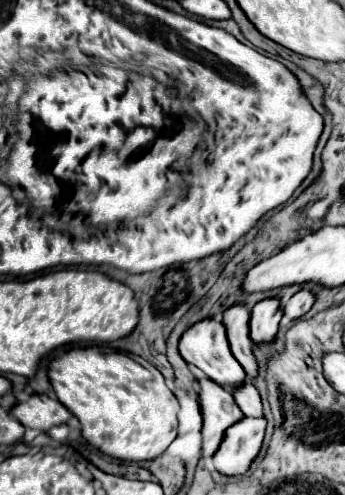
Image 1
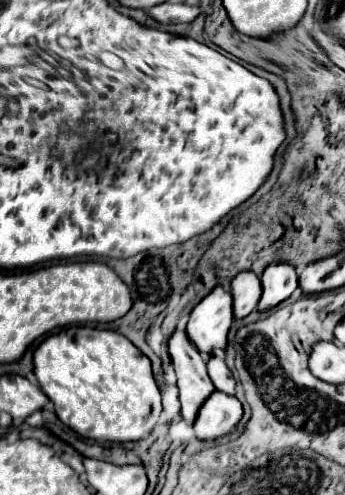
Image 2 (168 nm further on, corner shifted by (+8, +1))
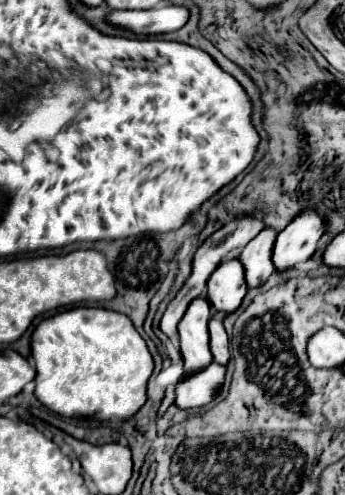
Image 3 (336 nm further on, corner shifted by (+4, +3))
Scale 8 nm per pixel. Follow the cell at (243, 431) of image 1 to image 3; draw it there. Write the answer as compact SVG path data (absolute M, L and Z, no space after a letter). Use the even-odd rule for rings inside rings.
M212 363L200 375L192 375L192 379L178 381L176 385L176 405L180 409L202 409L206 405L212 405L216 395L224 387L226 369L222 365Z

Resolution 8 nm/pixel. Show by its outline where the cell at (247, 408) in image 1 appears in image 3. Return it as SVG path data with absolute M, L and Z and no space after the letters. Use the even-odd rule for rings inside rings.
M212 317L208 327L210 327L210 349L214 355L214 361L226 367L230 359L230 351L228 351L228 337L222 327L222 321L218 317Z

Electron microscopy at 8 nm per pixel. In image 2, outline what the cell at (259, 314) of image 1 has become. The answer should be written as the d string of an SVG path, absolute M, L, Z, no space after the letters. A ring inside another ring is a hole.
M284 261L270 263L262 273L262 287L262 299L258 303L260 311L266 311L288 299L292 291L298 287L298 275L294 265Z

